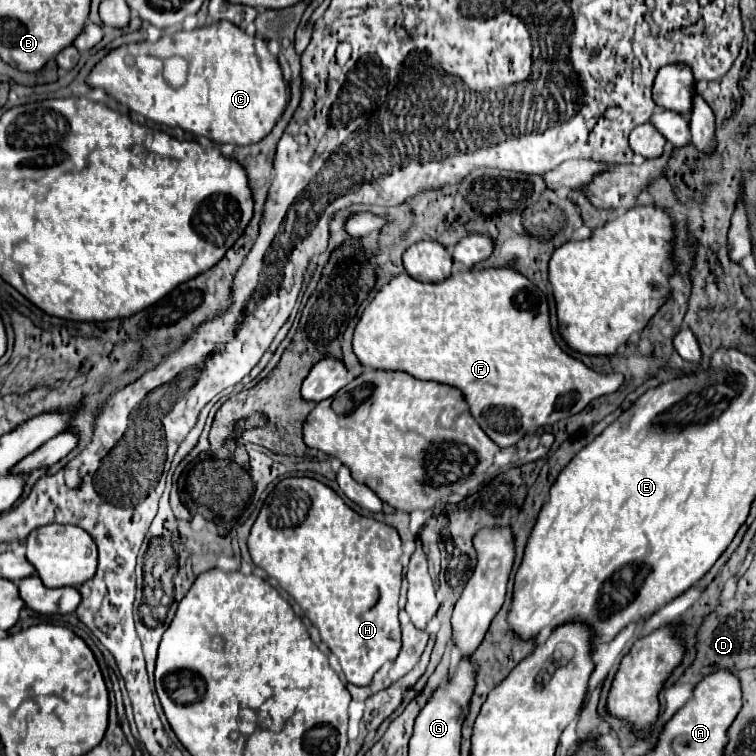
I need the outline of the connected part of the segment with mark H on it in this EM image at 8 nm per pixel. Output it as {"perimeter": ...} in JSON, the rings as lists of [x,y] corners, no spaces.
{"perimeter":[[[290,477],[290,479],[282,479],[274,491],[268,495],[268,499],[264,501],[264,507],[250,531],[250,537],[248,537],[248,549],[250,549],[250,555],[252,555],[252,561],[256,563],[256,567],[264,569],[268,573],[268,577],[274,577],[280,587],[284,591],[288,591],[294,601],[302,607],[304,615],[312,621],[312,625],[320,631],[320,637],[322,641],[330,647],[330,651],[338,657],[340,665],[342,665],[342,671],[344,671],[344,677],[348,683],[352,685],[368,685],[372,683],[372,677],[374,673],[386,663],[386,661],[394,661],[400,653],[400,647],[402,647],[402,639],[400,639],[400,621],[398,618],[400,608],[398,601],[400,597],[400,588],[402,582],[402,565],[400,565],[400,555],[402,555],[402,543],[400,543],[400,537],[396,533],[394,527],[390,525],[384,525],[384,523],[378,523],[374,519],[366,519],[366,517],[360,517],[356,511],[352,511],[340,495],[336,495],[330,487],[326,487],[324,483],[316,481],[316,479],[308,479],[308,477]]]}

